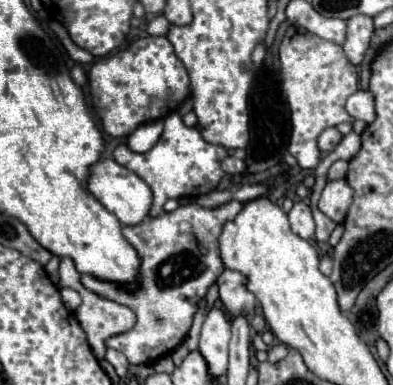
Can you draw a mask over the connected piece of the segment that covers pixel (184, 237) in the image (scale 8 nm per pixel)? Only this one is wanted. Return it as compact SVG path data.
M238 200L218 208L202 208L200 204L192 202L176 208L174 212L164 212L158 218L146 218L142 224L124 226L122 232L126 240L138 250L142 258L140 288L136 292L128 292L118 284L102 282L88 274L82 274L80 278L82 286L90 292L124 304L136 314L134 328L126 334L110 338L108 348L126 354L130 364L152 364L184 342L198 302L206 296L210 284L224 270L218 250L218 236L224 228L224 222L232 220L240 208L242 202Z

